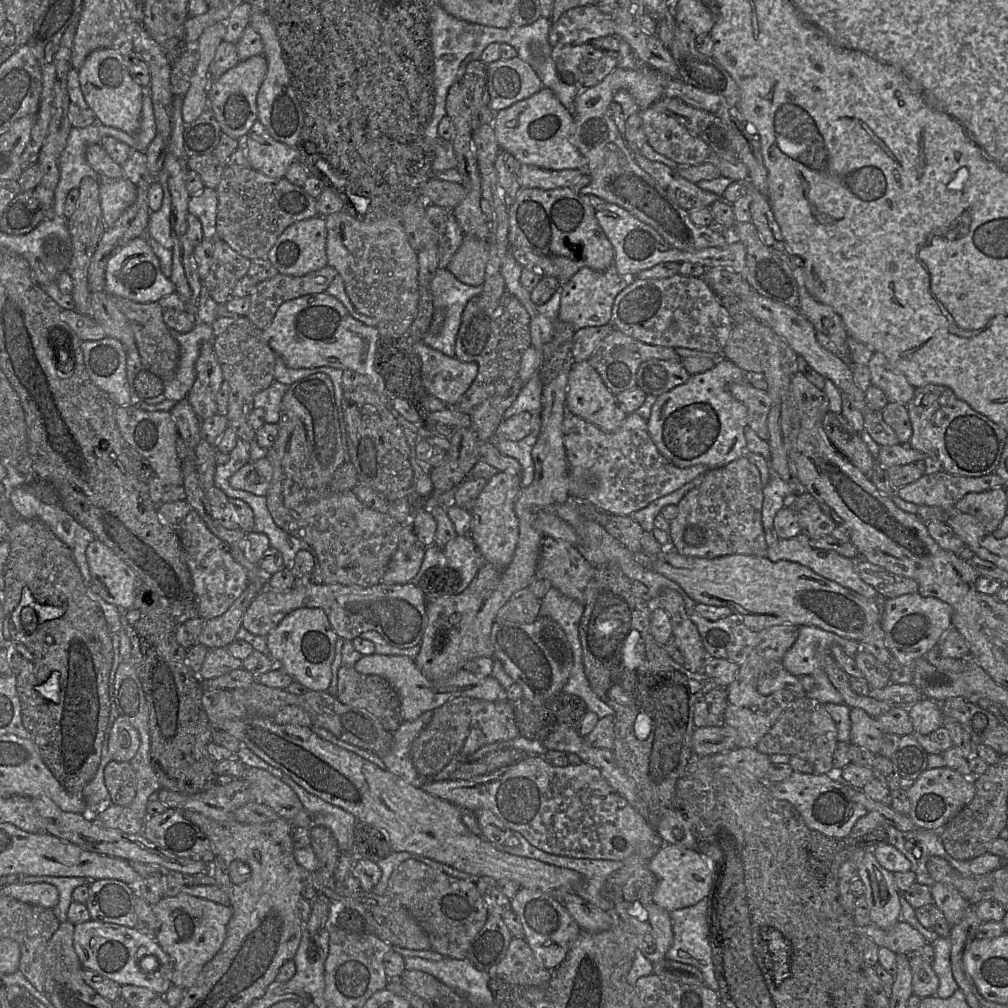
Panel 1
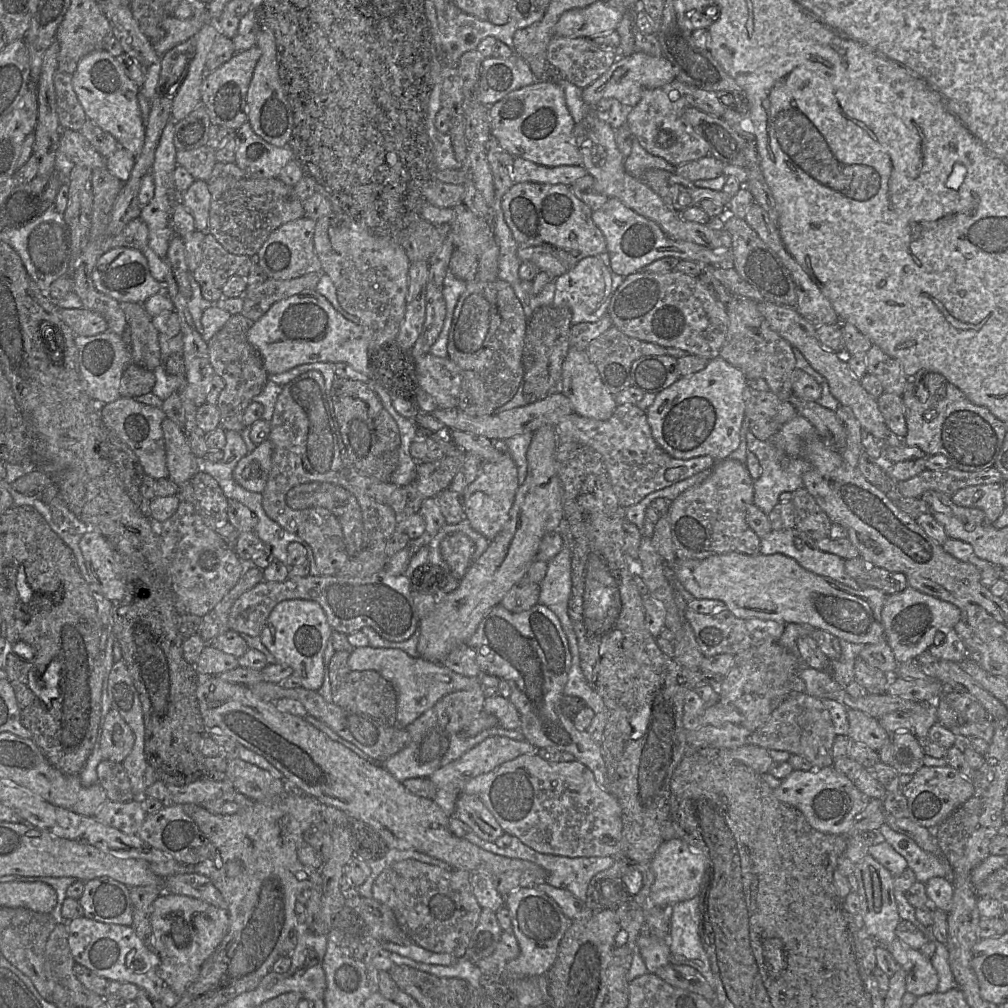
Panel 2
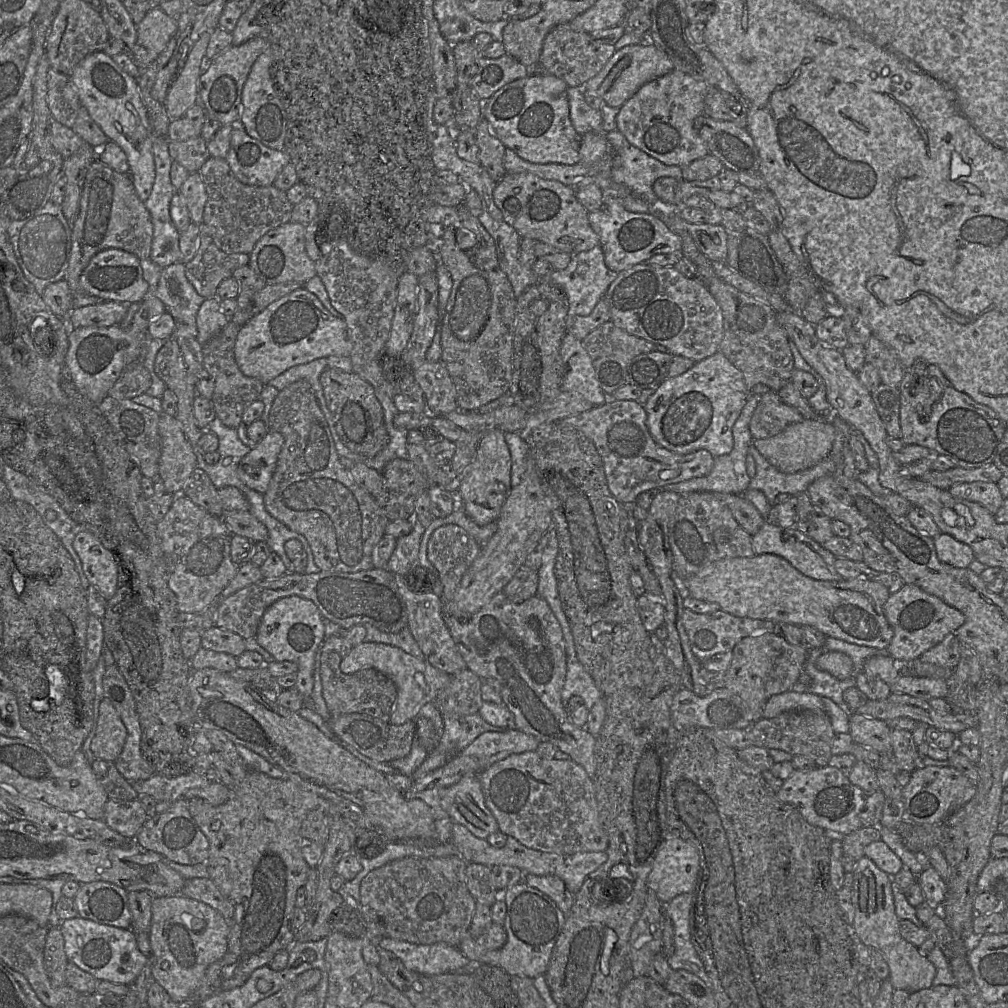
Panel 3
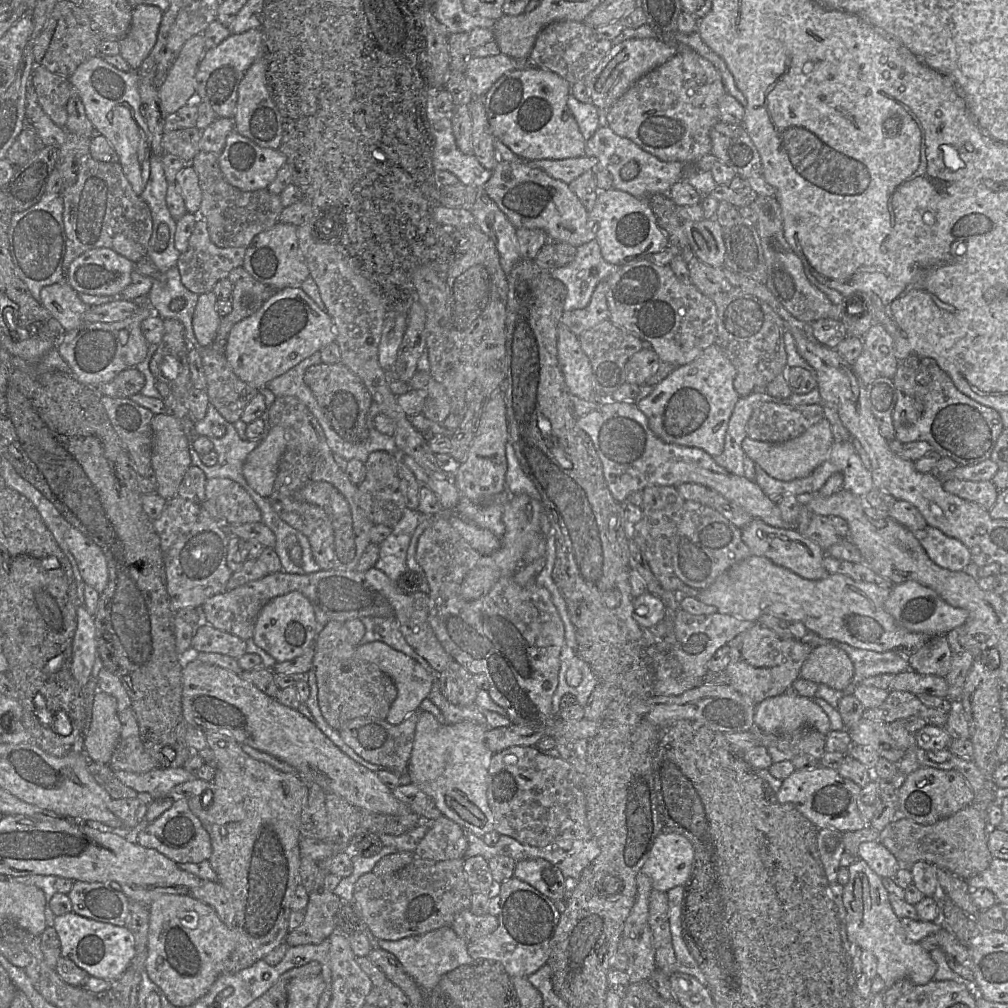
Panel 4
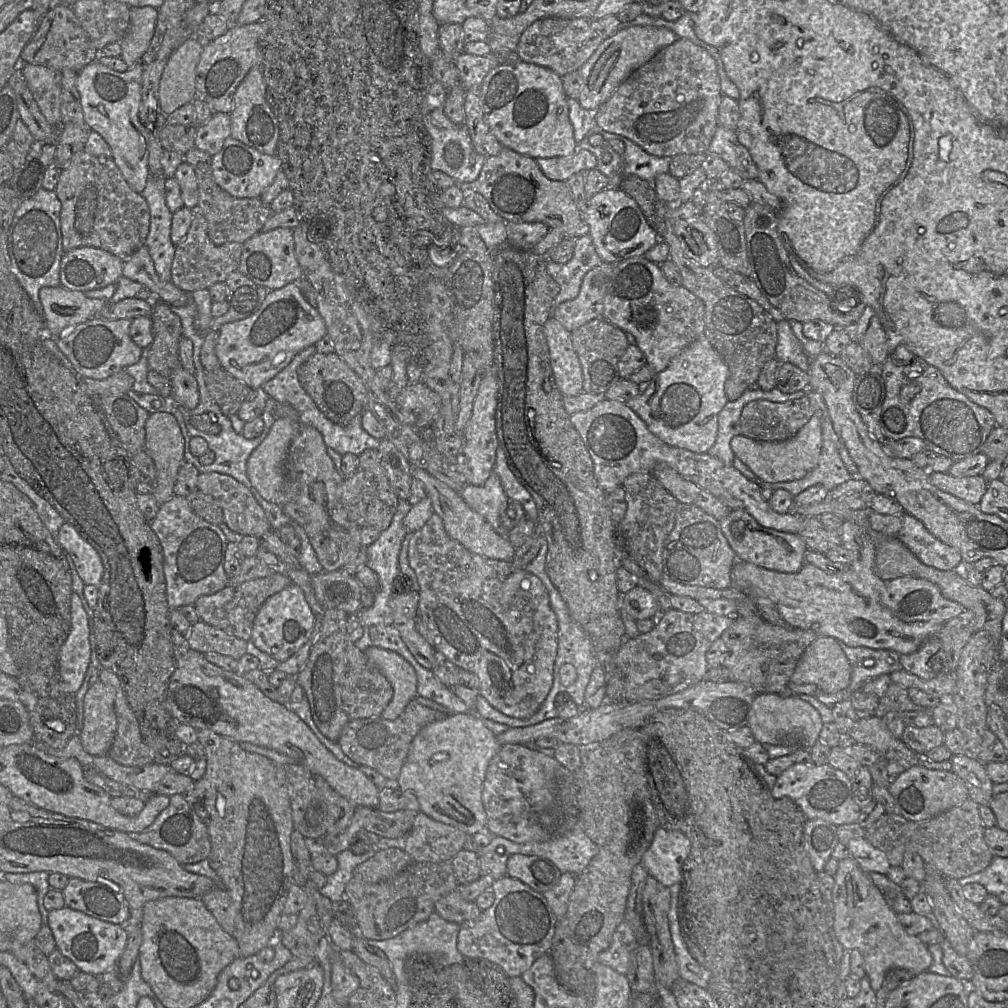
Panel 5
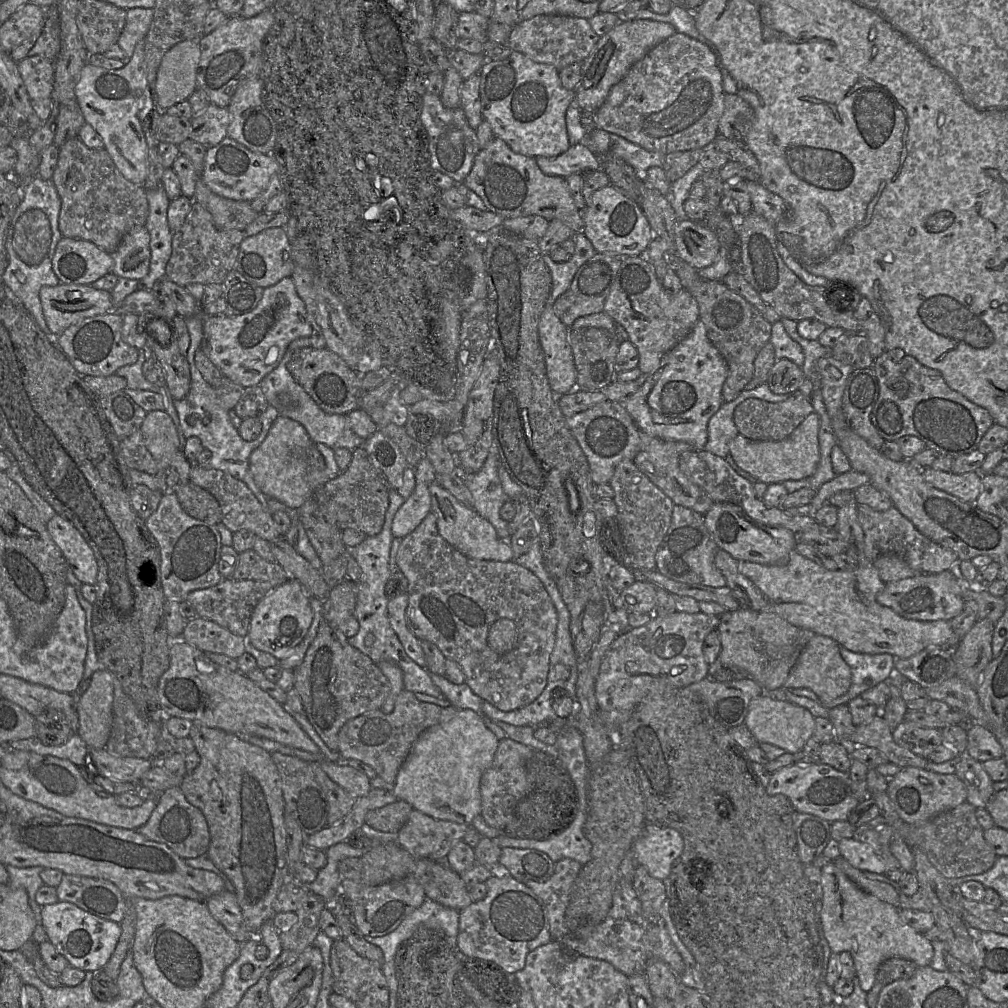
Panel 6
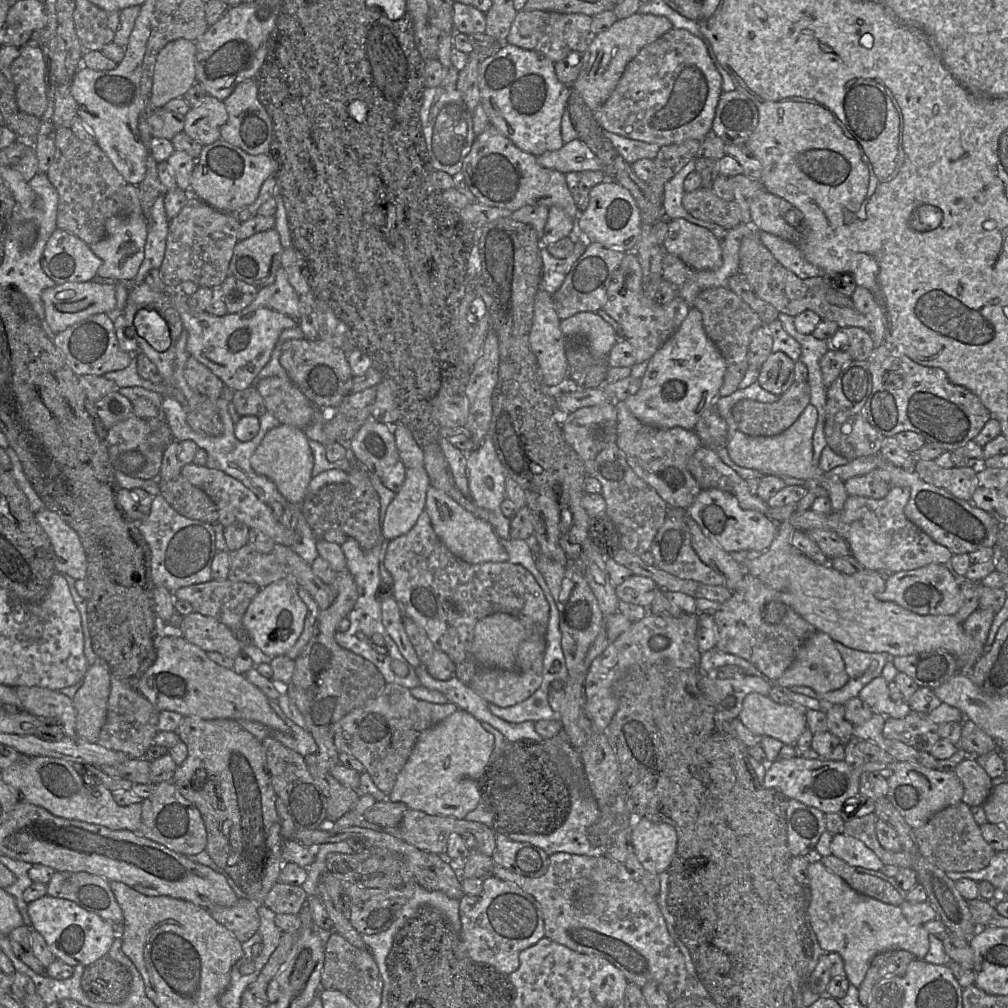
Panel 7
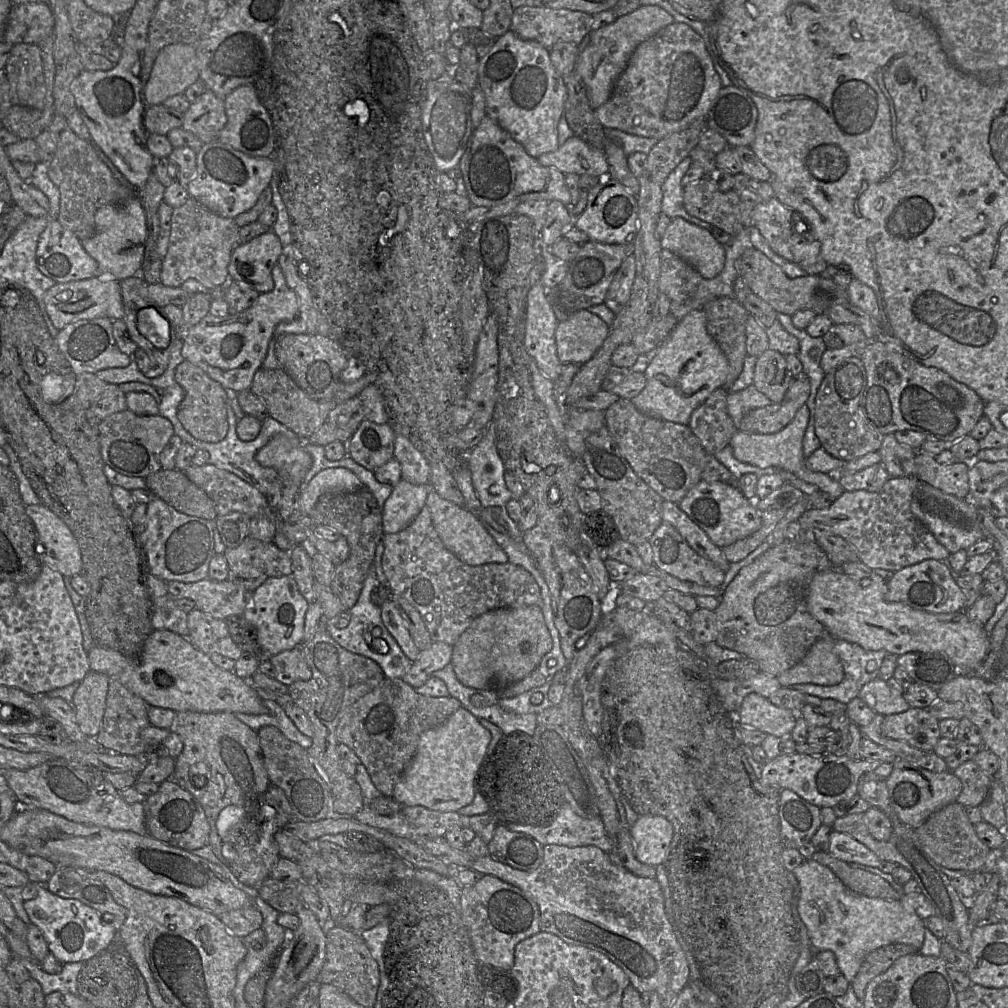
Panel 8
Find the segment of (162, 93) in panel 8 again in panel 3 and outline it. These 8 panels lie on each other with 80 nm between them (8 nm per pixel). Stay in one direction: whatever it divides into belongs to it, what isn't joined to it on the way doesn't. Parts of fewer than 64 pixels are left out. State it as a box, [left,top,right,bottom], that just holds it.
[164,32,211,119]

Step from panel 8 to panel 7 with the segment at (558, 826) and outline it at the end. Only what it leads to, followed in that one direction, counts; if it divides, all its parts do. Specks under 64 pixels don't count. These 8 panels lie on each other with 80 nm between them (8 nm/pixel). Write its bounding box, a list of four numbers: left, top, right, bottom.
[507,776,608,856]

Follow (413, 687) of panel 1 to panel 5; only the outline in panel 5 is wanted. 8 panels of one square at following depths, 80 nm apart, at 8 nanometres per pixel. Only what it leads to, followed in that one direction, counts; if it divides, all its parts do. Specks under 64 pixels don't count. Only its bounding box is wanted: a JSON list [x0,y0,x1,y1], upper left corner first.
[363,646,417,720]

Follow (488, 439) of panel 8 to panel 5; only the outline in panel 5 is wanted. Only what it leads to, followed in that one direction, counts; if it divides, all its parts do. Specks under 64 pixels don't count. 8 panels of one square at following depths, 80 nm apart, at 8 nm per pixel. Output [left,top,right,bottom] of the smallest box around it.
[460,472,509,537]

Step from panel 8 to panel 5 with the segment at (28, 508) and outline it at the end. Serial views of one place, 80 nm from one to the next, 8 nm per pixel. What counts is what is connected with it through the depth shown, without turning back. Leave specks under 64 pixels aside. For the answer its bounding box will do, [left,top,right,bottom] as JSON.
[56,522,103,586]

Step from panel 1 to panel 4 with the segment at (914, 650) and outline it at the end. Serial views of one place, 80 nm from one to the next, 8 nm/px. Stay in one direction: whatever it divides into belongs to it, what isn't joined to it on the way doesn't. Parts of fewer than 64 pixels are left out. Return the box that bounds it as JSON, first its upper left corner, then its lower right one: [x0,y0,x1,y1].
[884,580,968,637]

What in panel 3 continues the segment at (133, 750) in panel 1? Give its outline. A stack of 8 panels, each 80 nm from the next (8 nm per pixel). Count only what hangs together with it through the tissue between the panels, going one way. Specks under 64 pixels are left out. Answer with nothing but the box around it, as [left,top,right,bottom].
[90,698,127,762]

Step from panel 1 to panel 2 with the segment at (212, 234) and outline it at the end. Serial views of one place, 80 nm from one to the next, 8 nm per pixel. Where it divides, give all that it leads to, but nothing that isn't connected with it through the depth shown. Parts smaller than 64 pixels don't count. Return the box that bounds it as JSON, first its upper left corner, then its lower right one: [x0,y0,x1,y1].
[180,179,211,232]

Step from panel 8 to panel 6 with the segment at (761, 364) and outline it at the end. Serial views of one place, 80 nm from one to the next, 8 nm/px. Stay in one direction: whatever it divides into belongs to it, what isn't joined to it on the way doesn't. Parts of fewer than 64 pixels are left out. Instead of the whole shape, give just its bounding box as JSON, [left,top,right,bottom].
[765,358,805,394]

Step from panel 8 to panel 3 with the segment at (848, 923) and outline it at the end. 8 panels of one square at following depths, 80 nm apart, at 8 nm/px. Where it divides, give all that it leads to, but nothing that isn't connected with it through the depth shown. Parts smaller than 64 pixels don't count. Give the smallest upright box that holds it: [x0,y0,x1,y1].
[851,856,937,993]

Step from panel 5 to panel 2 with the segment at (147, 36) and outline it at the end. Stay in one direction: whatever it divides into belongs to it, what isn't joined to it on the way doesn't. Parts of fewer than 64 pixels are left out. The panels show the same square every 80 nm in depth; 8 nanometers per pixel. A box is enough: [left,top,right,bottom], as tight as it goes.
[154,16,207,56]

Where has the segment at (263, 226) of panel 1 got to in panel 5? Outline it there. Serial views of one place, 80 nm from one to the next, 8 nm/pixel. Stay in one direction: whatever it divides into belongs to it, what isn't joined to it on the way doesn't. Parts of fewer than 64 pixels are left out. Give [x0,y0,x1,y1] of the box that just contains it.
[184,147,276,245]

